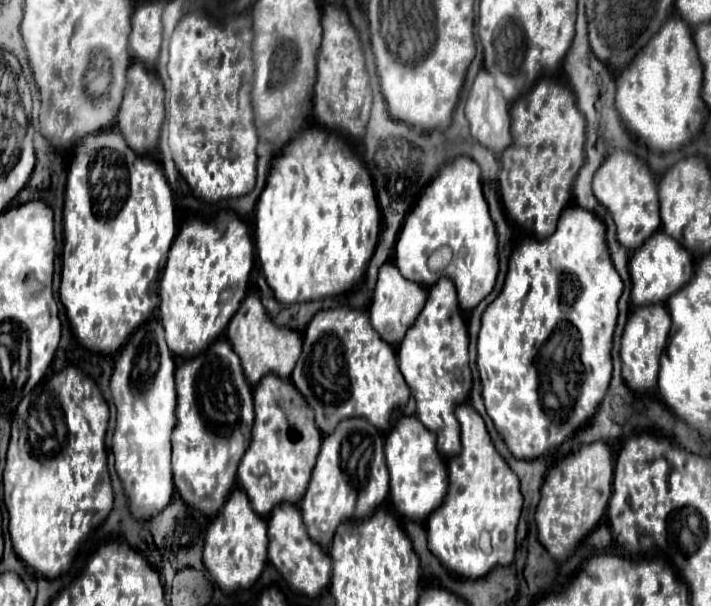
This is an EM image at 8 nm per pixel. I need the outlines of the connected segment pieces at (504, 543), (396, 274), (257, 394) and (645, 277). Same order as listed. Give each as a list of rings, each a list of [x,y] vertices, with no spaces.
[[[461,402],[455,408],[461,424],[461,452],[447,458],[449,490],[443,504],[435,508],[425,526],[429,550],[453,572],[465,578],[481,578],[497,564],[511,564],[515,554],[515,530],[521,516],[523,496],[517,474],[497,454],[479,412]]]
[[[385,262],[385,266],[381,266],[381,270],[379,270],[379,278],[377,278],[377,284],[373,290],[373,302],[369,304],[371,326],[379,332],[379,336],[385,342],[397,346],[401,342],[401,338],[405,336],[407,328],[413,324],[413,320],[421,312],[425,300],[427,300],[427,290],[421,290],[421,286],[417,286],[417,282],[409,282],[407,278],[403,278],[393,262]]]
[[[277,374],[263,376],[253,388],[253,402],[253,436],[239,464],[237,482],[249,496],[253,510],[267,518],[277,504],[295,504],[303,498],[319,454],[321,432],[317,430],[313,408],[289,378],[279,378]]]
[[[657,230],[637,254],[629,256],[629,274],[633,280],[633,290],[631,290],[631,302],[635,306],[645,306],[645,304],[663,304],[673,292],[677,292],[683,284],[689,282],[693,276],[693,266],[695,260],[689,254],[689,250],[681,250],[665,230]]]

